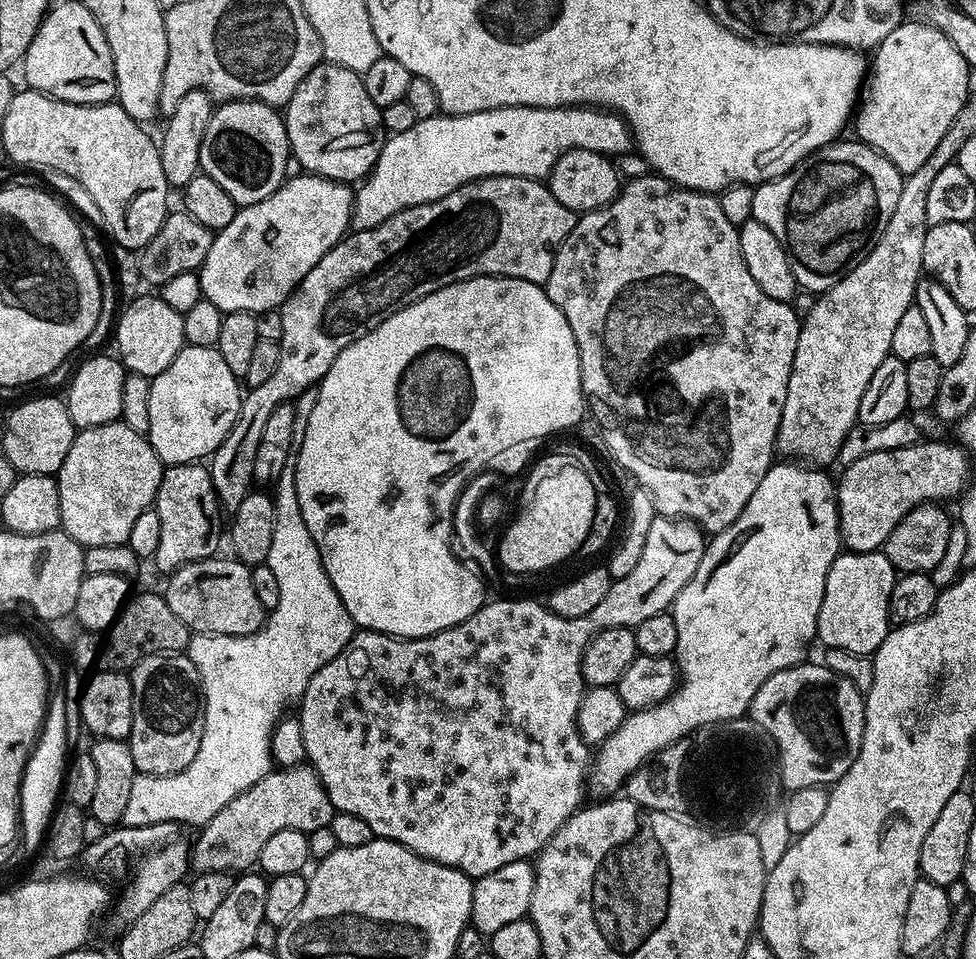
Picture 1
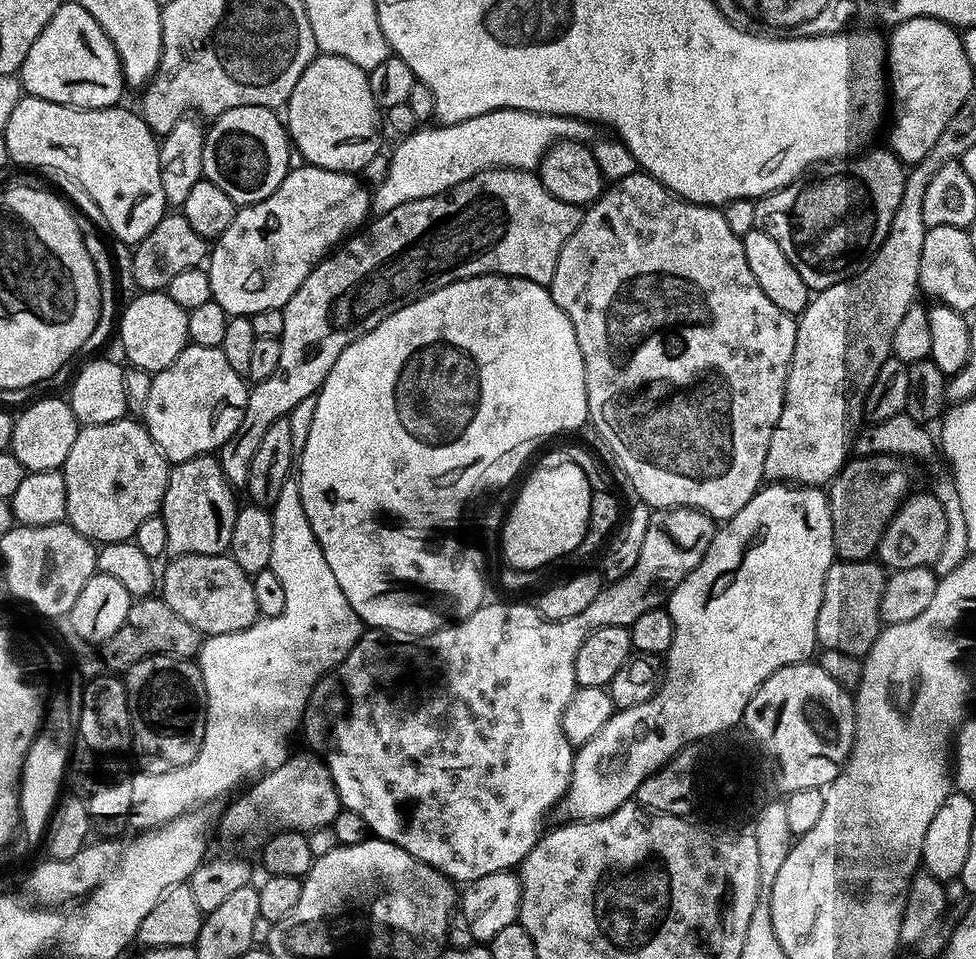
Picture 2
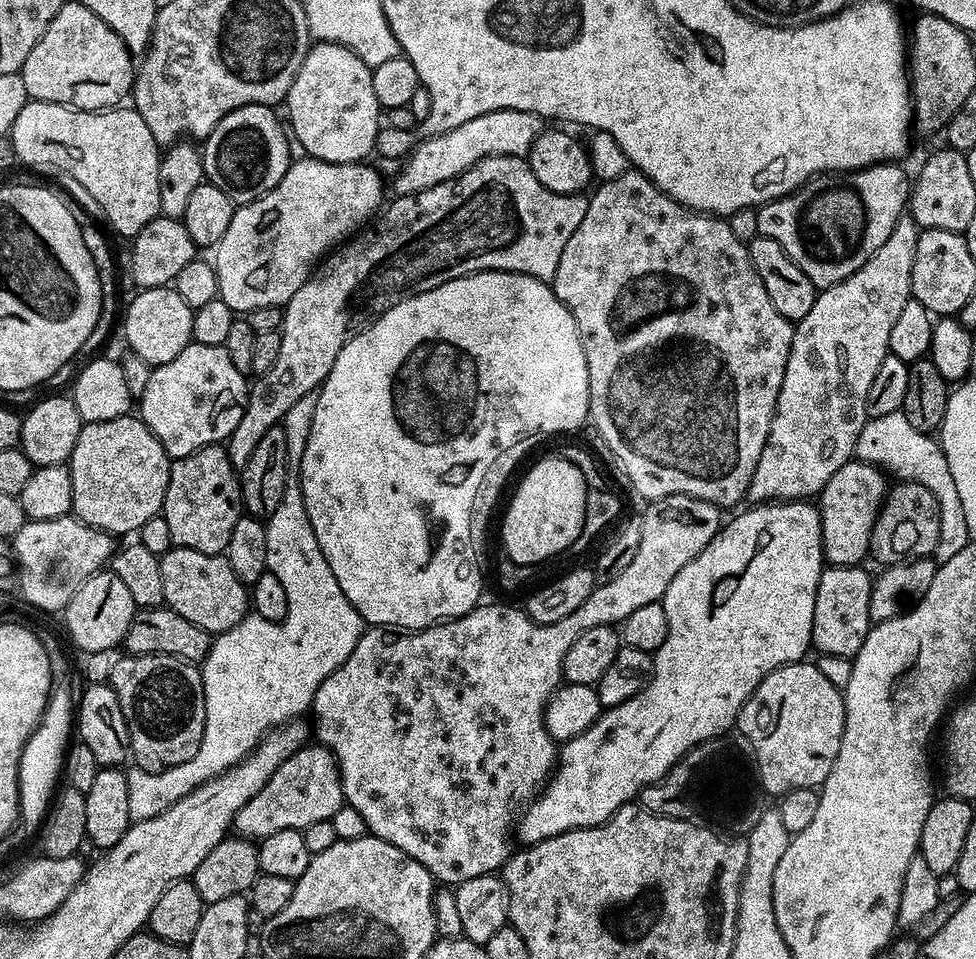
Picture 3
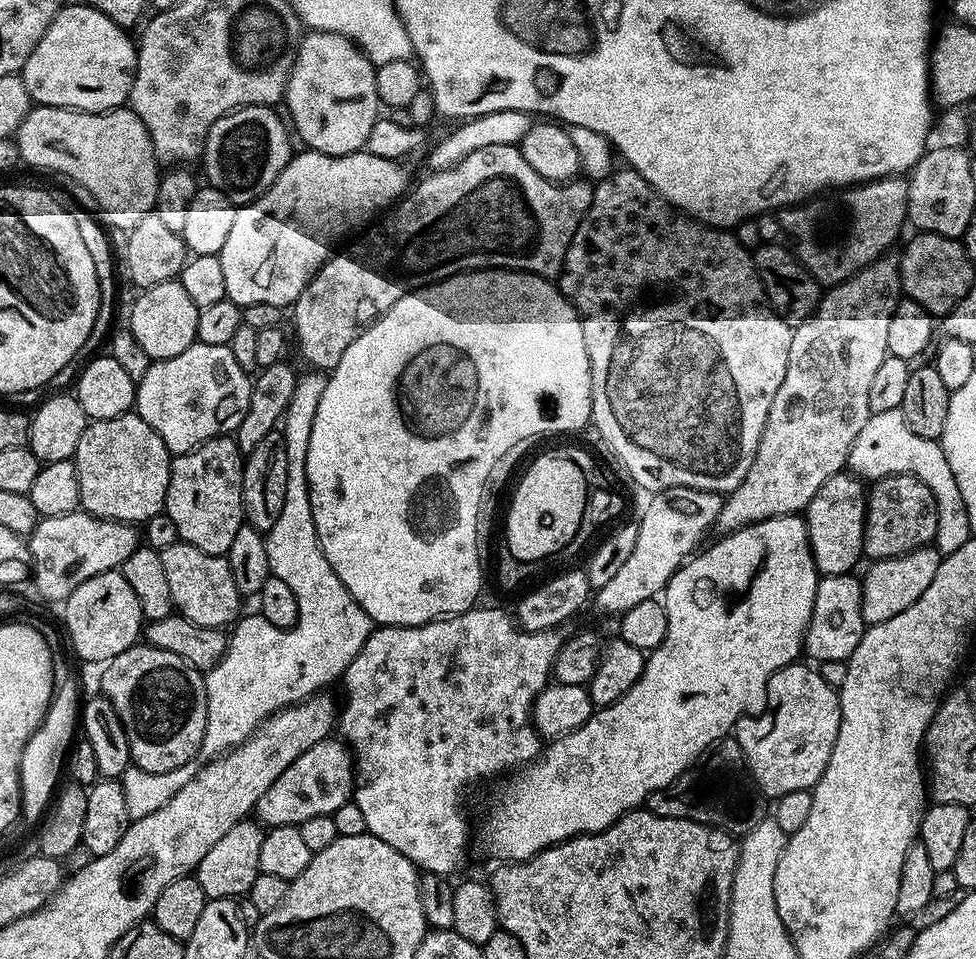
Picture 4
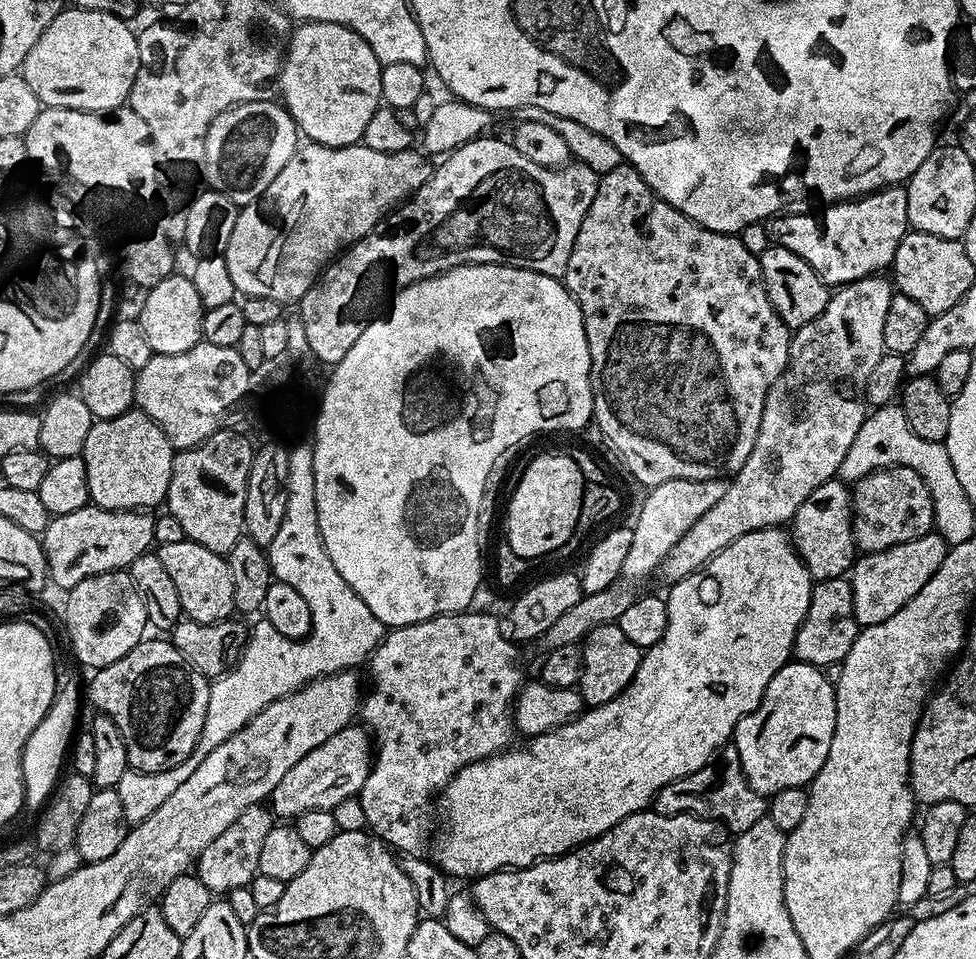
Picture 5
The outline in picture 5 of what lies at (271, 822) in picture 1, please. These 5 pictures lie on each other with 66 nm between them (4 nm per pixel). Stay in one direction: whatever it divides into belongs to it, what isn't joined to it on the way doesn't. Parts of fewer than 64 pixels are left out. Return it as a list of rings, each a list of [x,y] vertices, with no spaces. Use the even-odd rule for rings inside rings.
[[[363,727],[338,730],[338,734],[326,738],[322,746],[314,746],[306,758],[298,758],[298,762],[286,770],[270,797],[273,813],[280,818],[295,818],[310,810],[330,810],[338,806],[338,802],[346,802],[346,798],[359,796],[372,769],[373,755],[374,741]]]

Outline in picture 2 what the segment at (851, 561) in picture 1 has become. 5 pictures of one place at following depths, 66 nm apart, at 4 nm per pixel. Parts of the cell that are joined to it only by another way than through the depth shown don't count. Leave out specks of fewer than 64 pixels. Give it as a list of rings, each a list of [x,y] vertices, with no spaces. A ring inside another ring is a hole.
[[[875,559],[840,560],[833,562],[826,574],[822,606],[818,610],[816,643],[820,648],[842,650],[847,656],[859,653],[859,648],[873,644],[880,633],[882,621],[879,603],[886,581],[886,569]]]

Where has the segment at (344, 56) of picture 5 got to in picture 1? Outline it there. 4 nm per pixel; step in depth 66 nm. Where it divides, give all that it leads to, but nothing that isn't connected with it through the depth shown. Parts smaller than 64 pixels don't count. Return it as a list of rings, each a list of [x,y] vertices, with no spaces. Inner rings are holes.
[[[321,62],[317,68],[310,70],[310,74],[306,74],[306,78],[302,78],[298,90],[294,90],[282,112],[291,155],[298,158],[305,173],[341,182],[363,181],[376,165],[386,139],[381,111],[374,102],[370,102],[361,73],[346,70],[340,64]]]

